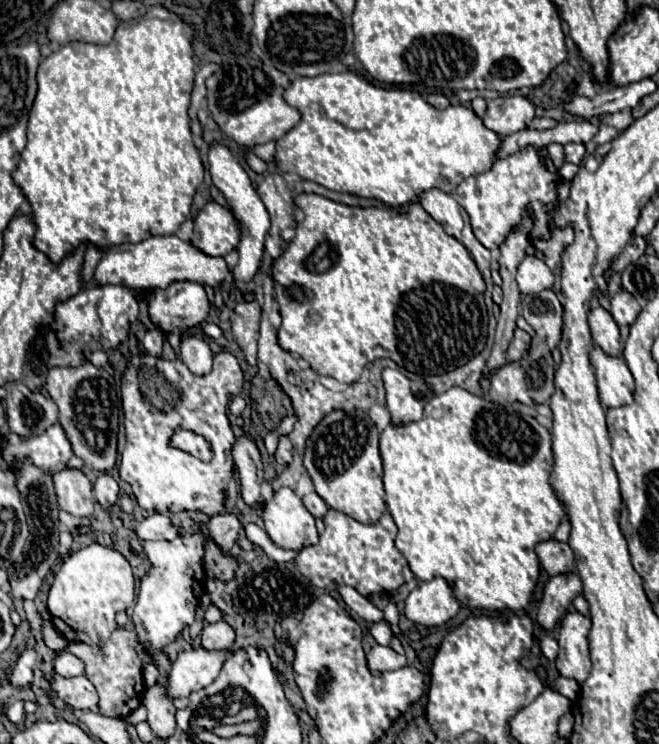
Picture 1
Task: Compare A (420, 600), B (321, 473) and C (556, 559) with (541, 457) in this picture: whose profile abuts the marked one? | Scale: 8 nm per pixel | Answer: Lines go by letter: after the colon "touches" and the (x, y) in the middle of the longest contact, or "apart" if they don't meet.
A: touches (446, 583)
B: touches (379, 451)
C: touches (536, 552)

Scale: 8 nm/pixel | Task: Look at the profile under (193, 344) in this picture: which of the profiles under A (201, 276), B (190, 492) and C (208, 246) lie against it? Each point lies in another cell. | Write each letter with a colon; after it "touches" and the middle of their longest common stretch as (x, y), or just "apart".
A: apart
B: touches (195, 373)
C: apart

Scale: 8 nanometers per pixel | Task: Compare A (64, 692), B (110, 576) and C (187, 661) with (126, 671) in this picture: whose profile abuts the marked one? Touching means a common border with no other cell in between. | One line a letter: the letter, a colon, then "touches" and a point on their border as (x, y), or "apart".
A: touches (95, 691)
B: touches (91, 645)
C: apart

